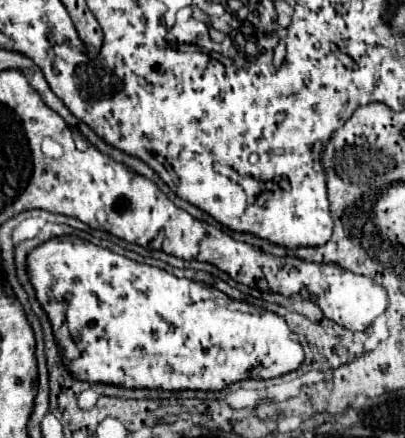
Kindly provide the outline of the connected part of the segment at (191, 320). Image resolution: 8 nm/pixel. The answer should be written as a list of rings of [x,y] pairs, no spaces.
[[[55,237],[37,245],[27,255],[27,275],[51,325],[59,327],[67,321],[71,339],[81,351],[79,359],[71,363],[69,373],[79,381],[123,385],[129,389],[221,391],[243,379],[273,379],[291,373],[305,359],[303,345],[293,337],[283,317],[231,299],[209,285],[137,263],[79,237]]]

